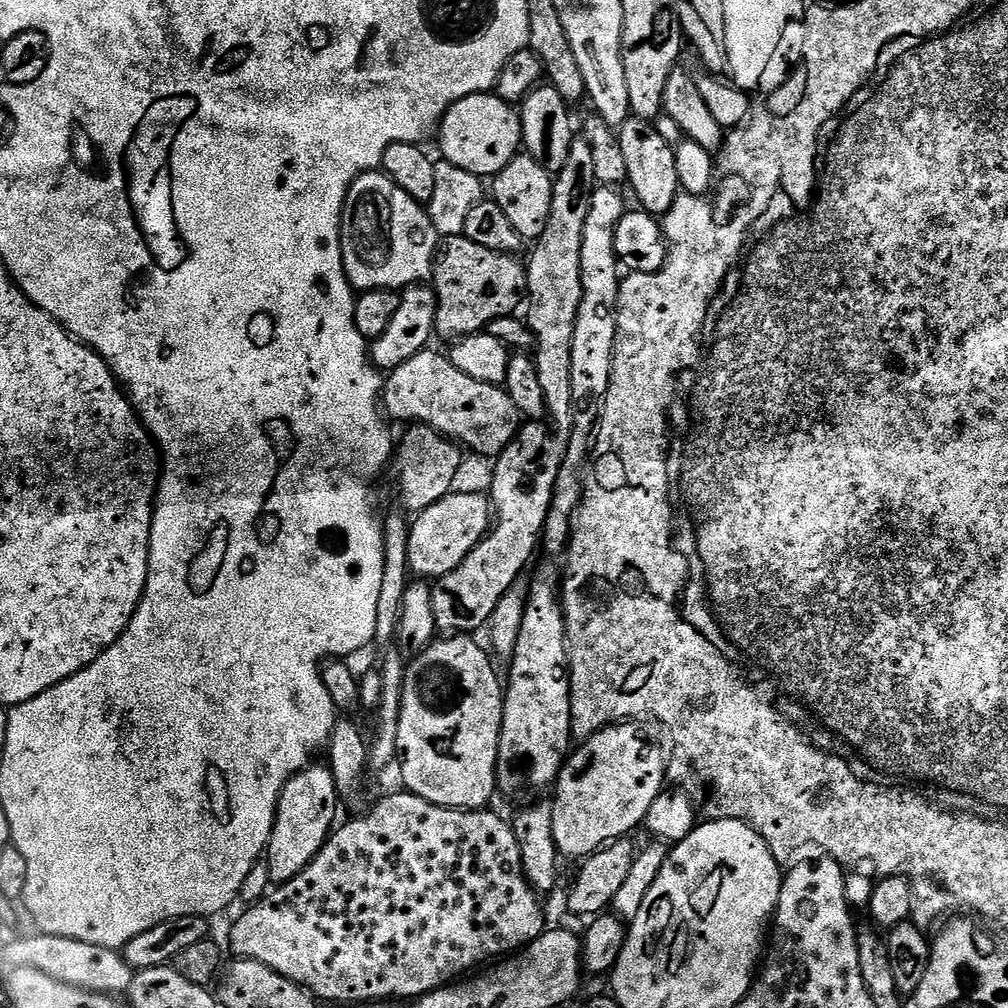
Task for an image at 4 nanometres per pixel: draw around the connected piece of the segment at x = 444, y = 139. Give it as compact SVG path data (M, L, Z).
M479 92L462 98L440 120L439 155L456 167L481 178L494 178L521 151L524 135L520 113L495 94Z

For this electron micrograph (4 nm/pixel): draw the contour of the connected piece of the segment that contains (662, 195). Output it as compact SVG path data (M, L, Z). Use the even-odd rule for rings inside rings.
M629 117L618 129L617 136L626 158L627 183L634 190L641 209L653 216L663 216L680 192L675 149L658 134L653 123L640 117Z

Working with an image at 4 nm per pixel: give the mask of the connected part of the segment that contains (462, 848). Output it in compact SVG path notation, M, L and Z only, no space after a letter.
M399 791L393 796L382 797L365 816L356 816L349 824L341 823L324 843L320 853L310 862L310 866L302 870L302 874L298 874L290 882L273 887L267 895L245 907L245 912L233 922L232 929L228 932L228 944L233 952L231 955L242 960L262 962L262 966L308 989L321 1001L337 1000L340 1004L360 1004L363 1000L384 1000L387 996L419 998L471 973L475 964L487 965L497 958L519 953L525 946L544 935L544 912L536 901L537 893L524 876L518 838L507 819L504 821L493 810L443 808L426 802L426 798L415 796L410 791Z

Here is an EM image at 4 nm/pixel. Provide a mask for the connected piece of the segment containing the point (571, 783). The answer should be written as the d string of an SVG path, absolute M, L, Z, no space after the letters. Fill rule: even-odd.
M613 722L608 727L595 732L573 751L554 785L551 799L554 834L557 851L564 857L587 858L613 840L625 839L636 827L648 819L648 811L661 792L665 791L664 775L668 772L668 760L664 752L652 740L644 740L644 732L636 722Z

